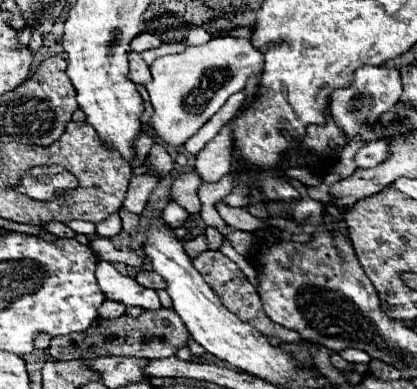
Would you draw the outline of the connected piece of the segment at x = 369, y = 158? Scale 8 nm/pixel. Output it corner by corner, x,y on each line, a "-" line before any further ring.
374,141
364,145
358,153
356,153
356,165
360,169
368,169
368,167
376,167
382,161
386,161
386,157
390,155
390,143
388,141

